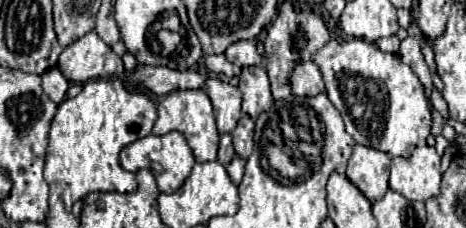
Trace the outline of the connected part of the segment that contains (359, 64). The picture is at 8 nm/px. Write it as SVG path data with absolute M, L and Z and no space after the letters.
M359 38L347 42L329 40L325 48L317 50L313 62L323 74L329 100L341 112L345 128L355 142L391 156L409 156L415 146L425 144L431 132L425 88L397 54L385 54L375 44Z

